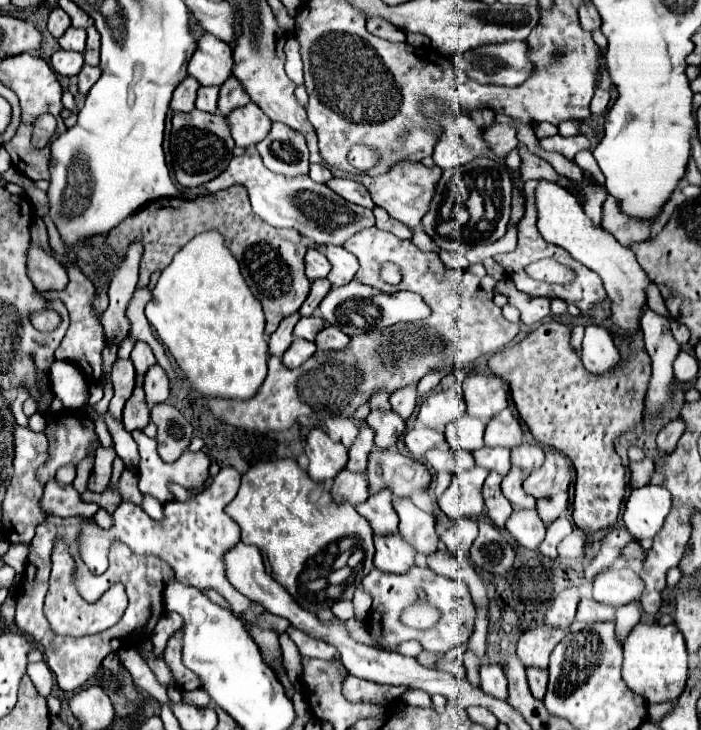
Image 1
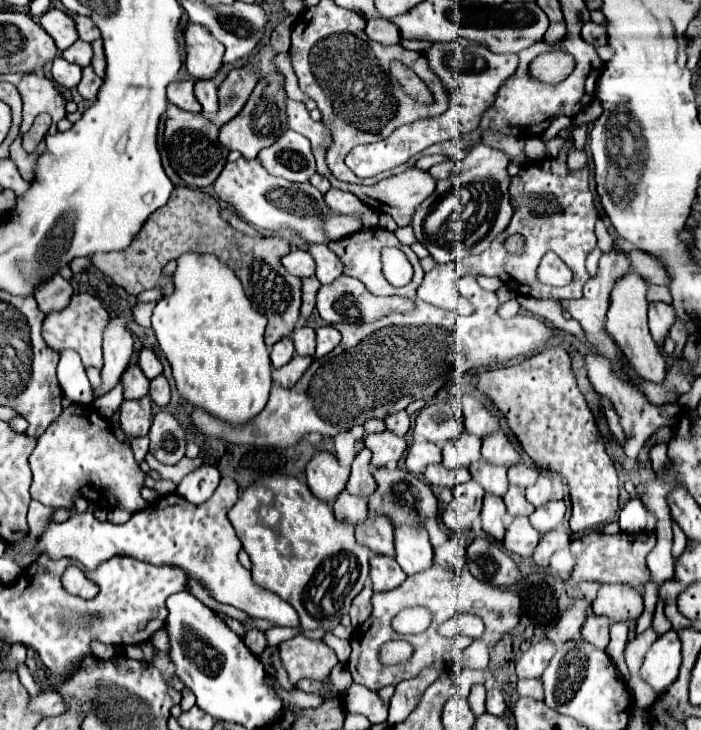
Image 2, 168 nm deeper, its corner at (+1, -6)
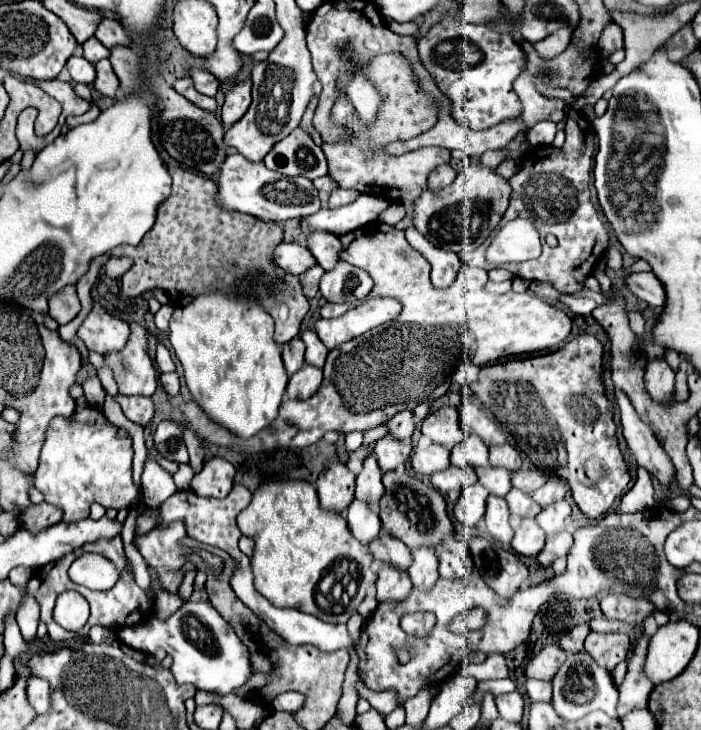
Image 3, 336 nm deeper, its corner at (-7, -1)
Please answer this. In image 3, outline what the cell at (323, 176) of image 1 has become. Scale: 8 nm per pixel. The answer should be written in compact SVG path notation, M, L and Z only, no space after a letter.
M324 175L324 177L314 179L314 185L316 185L316 189L320 191L320 197L322 197L322 199L326 199L326 195L330 195L330 193L338 187L336 181L334 181L330 175Z

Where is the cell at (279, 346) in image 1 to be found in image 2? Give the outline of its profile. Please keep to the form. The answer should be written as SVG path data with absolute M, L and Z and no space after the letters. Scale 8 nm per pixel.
M290 338L286 340L280 340L272 346L272 352L270 352L270 360L272 360L272 366L274 368L282 368L284 364L288 364L290 360L294 358L294 344Z

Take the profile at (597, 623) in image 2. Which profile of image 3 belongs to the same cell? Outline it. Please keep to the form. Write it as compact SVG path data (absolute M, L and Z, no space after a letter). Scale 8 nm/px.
M590 633L584 647L598 665L612 671L620 661L626 659L630 637L626 633Z

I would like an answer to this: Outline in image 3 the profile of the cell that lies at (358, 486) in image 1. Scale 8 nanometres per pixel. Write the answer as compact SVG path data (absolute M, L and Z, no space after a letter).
M354 499L348 505L346 521L352 535L364 545L368 545L380 533L380 525L382 525L376 509L372 509L368 503L358 501L358 499Z

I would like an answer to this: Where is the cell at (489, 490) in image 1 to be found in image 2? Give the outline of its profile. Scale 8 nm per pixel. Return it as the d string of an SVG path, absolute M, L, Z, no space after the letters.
M486 494L484 496L484 506L482 506L482 530L492 536L494 540L502 540L504 538L504 514L506 514L506 506L502 502L502 498Z

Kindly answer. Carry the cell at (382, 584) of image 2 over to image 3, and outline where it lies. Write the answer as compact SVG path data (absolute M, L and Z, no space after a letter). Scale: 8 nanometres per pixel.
M382 565L376 581L376 599L382 601L402 601L408 597L412 589L412 581L408 573L400 573L400 569L392 569L392 565Z

